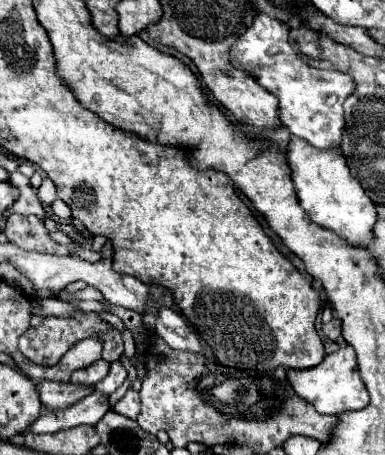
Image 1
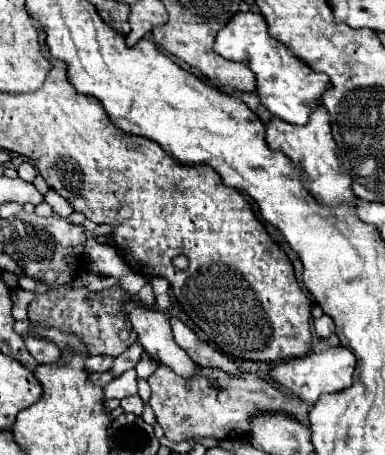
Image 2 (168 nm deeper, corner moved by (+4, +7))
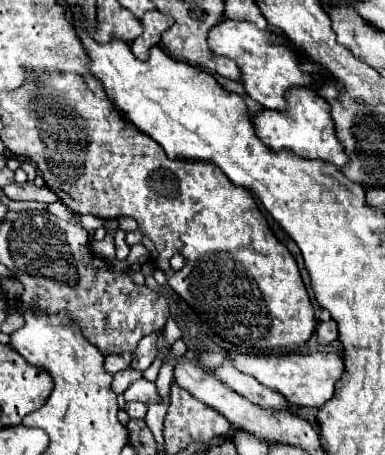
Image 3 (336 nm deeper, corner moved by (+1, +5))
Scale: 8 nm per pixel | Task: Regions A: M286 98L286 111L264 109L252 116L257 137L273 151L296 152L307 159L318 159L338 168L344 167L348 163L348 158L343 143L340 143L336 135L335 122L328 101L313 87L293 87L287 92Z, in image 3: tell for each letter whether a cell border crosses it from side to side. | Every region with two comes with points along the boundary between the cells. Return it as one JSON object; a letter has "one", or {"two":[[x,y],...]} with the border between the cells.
{"A":"one"}

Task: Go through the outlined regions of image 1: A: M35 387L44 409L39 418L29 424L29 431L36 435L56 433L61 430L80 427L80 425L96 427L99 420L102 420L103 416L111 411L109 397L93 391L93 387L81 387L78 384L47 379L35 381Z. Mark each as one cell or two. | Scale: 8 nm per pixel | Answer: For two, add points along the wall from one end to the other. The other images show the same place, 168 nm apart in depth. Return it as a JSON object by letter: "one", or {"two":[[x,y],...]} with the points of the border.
{"A":{"two":[[92,390],[88,395],[82,396],[71,404],[60,408],[44,410]]}}

